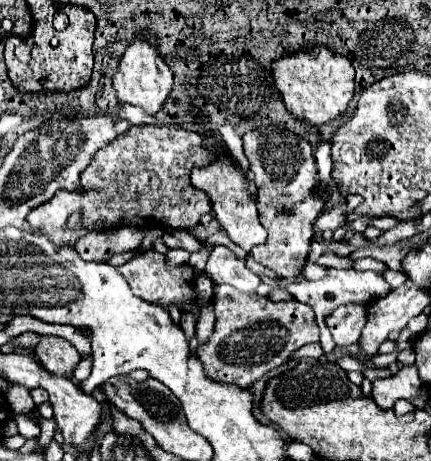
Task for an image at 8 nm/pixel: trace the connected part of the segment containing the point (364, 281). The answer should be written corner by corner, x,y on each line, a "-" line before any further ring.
330,269
328,275
324,279
320,279
320,281
302,281
302,283
286,283
284,285
280,279
276,279
276,287
288,291
298,301
308,303
308,305
312,305
316,309
316,319
318,319
318,325
322,329
322,335
326,331
326,315
330,311
334,311
336,307
346,305
346,303
368,305
374,299
380,299
382,295
390,293
390,285
386,283
386,279
380,273
376,273
376,271
356,271
356,269
348,269
348,271

